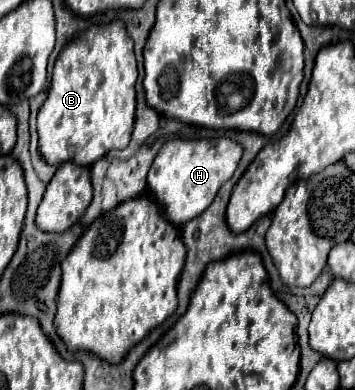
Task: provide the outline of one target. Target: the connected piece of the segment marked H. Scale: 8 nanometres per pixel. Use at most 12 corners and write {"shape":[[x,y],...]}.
{"shape":[[228,137],[166,141],[148,189],[174,225],[198,217],[232,177]]}

